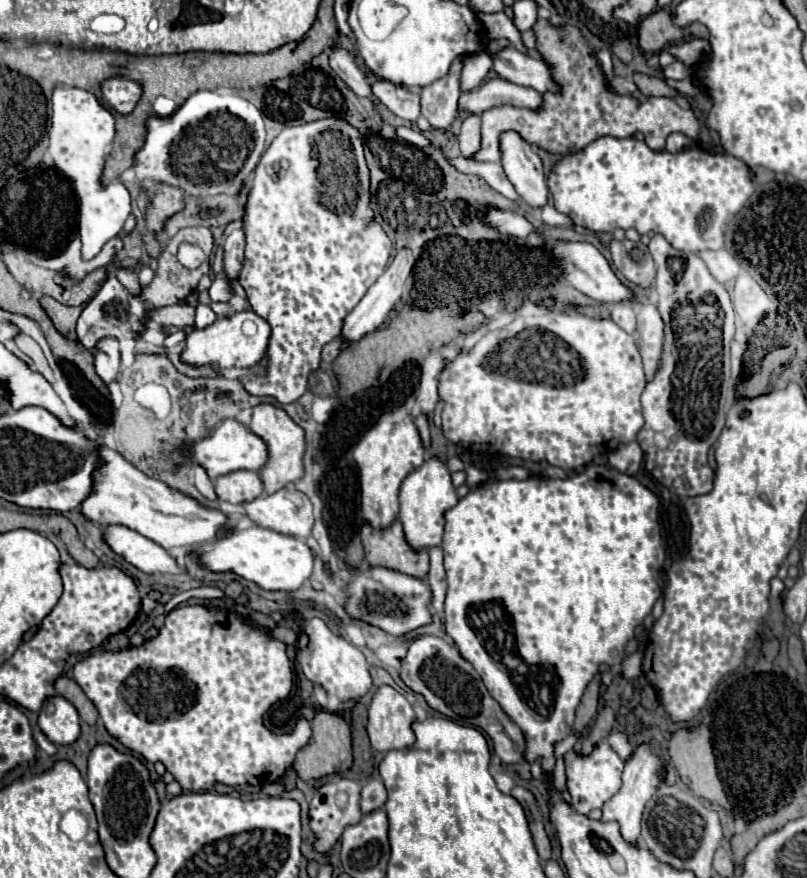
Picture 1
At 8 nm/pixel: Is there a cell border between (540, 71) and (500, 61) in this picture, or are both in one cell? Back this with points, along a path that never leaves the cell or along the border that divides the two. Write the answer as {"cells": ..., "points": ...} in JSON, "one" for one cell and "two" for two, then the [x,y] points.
{"cells":"one","points":[[519,74]]}

